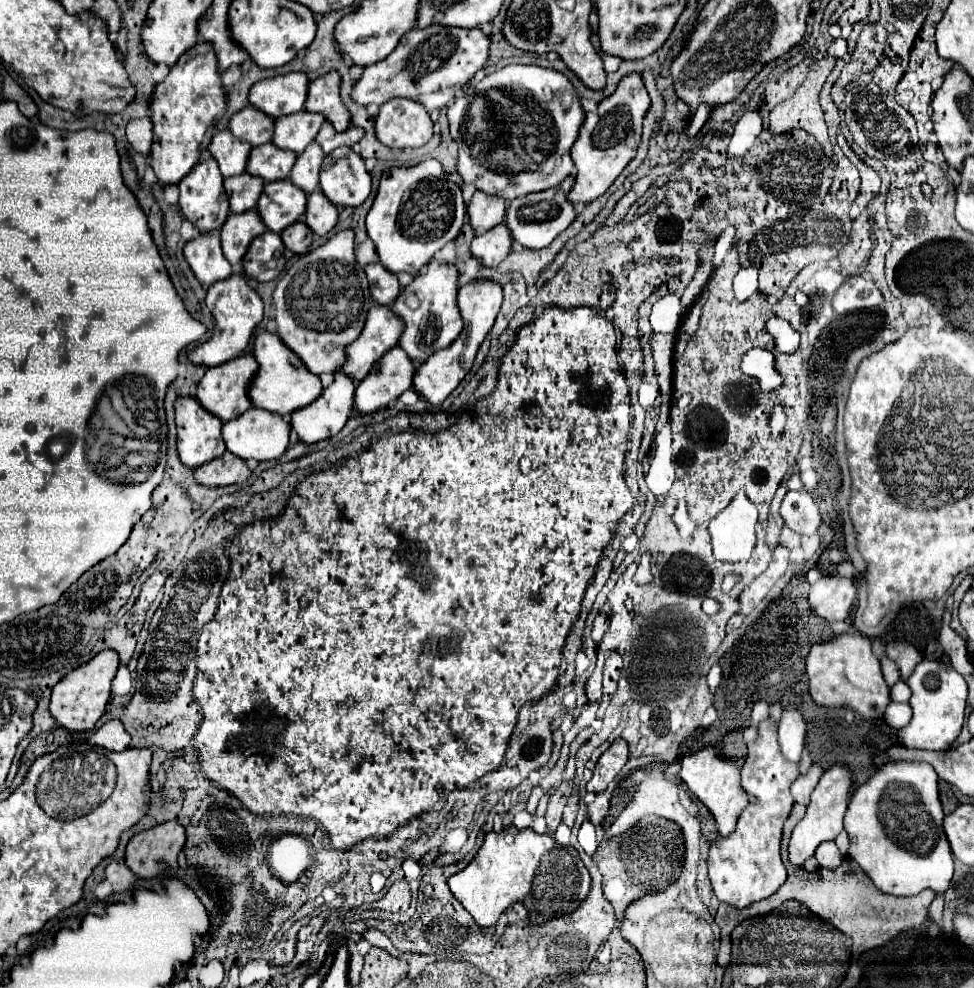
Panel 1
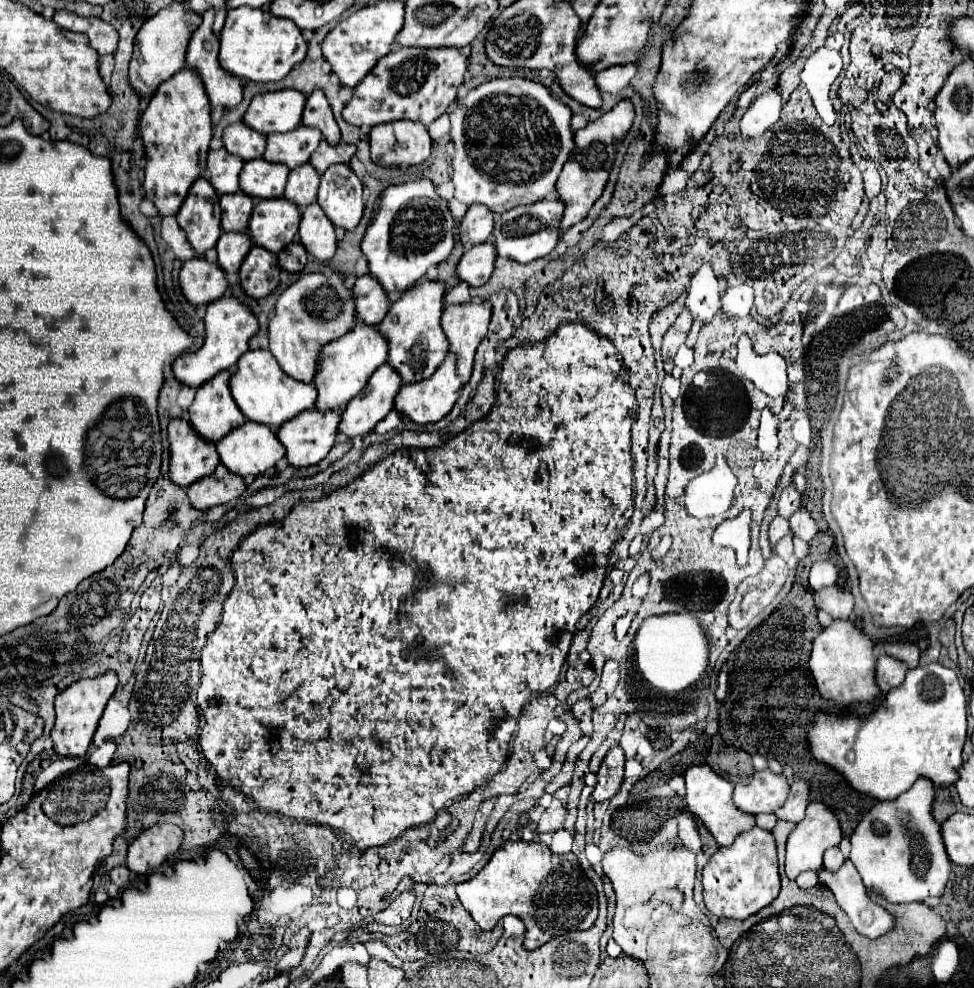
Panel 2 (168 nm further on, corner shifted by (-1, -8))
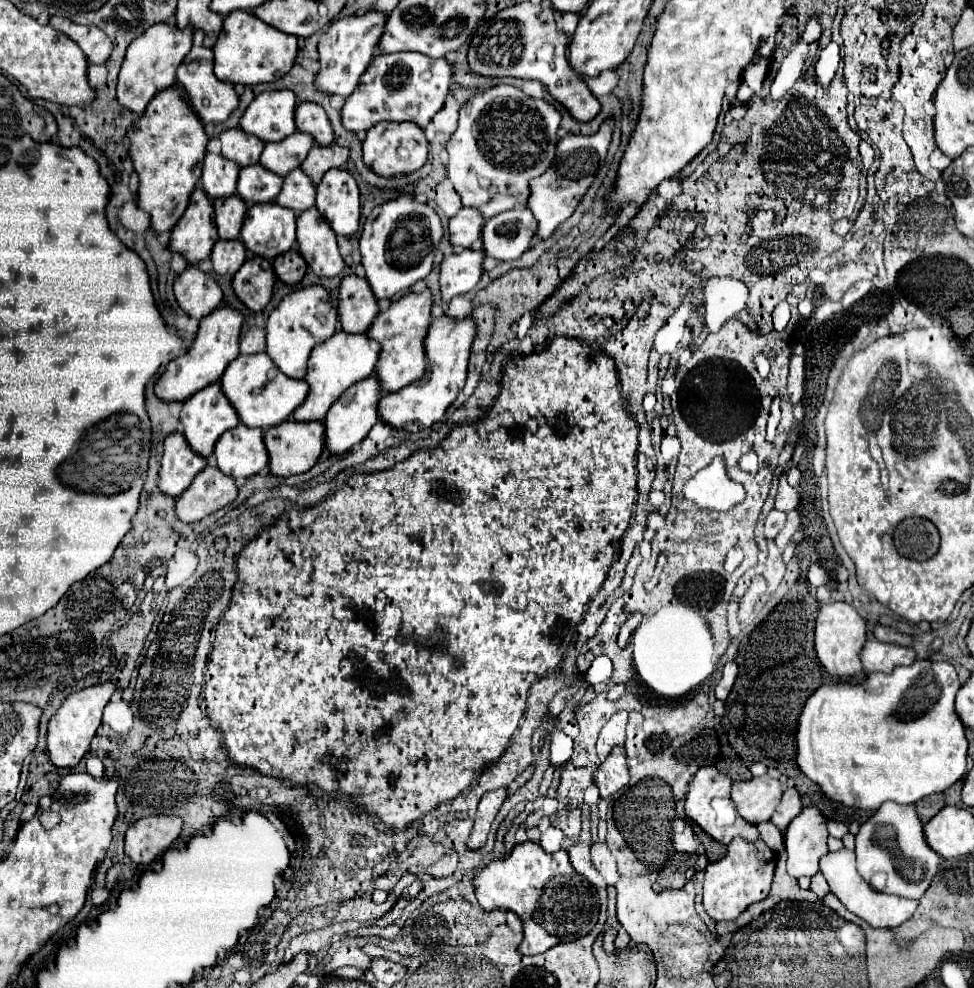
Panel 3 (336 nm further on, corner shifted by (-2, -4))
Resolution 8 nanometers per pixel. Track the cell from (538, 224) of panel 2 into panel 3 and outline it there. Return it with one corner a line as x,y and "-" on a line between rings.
528,208
508,210
486,220
482,228
484,252
496,260
516,260
530,250
538,222

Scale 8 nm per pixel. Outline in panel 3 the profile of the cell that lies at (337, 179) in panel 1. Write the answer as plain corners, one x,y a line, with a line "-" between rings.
328,170
318,184
316,208
336,234
352,236
360,226
360,190
348,170

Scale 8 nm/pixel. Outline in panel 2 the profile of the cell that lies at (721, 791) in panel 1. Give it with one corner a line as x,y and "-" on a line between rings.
691,766
685,772
685,782
687,782
685,802
687,802
689,812
695,814
705,824
705,828
713,834
713,838
717,840
719,846
731,846
731,842
739,834
743,834
743,832
747,832
747,830
751,830
755,826
755,816
743,814
733,804
733,800
731,800
731,796
733,796
733,784
725,782
709,766

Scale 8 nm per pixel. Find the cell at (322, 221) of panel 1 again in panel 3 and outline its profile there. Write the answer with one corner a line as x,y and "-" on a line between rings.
316,206
304,210
296,218
296,224
298,248
312,272
318,276
338,276
344,268
344,260
336,244
336,234
328,222
320,218

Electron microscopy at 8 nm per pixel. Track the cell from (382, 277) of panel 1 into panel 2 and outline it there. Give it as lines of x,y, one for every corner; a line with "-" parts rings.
361,276
355,280
353,298
355,298
357,320
361,324
377,326
389,310
387,294
379,286
379,282
375,282
375,278
371,278
371,276

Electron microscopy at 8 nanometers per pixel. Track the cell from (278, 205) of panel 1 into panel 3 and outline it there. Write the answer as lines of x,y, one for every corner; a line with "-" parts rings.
276,202
252,204
240,240
250,252
274,260
296,242
296,214

